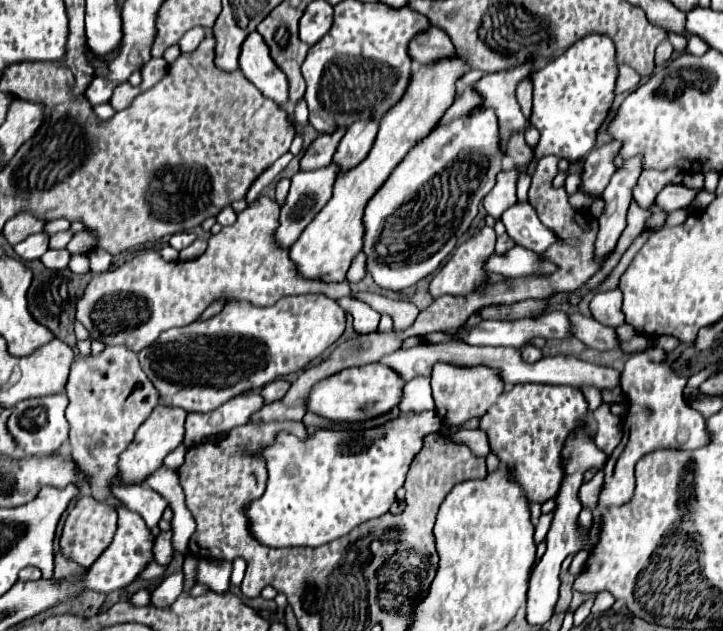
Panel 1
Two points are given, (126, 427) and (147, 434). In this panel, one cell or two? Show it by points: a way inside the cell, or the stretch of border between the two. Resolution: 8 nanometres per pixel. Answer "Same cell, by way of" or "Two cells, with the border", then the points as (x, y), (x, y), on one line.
Two cells, with the border (119, 474), (118, 461), (120, 455), (131, 445), (140, 425), (148, 419), (153, 413), (154, 407), (161, 402)

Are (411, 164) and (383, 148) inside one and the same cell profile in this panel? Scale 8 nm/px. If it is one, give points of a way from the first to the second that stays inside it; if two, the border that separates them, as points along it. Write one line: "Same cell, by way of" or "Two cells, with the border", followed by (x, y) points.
Two cells, with the border (377, 190), (386, 182), (390, 173), (404, 159), (406, 153), (432, 131)

